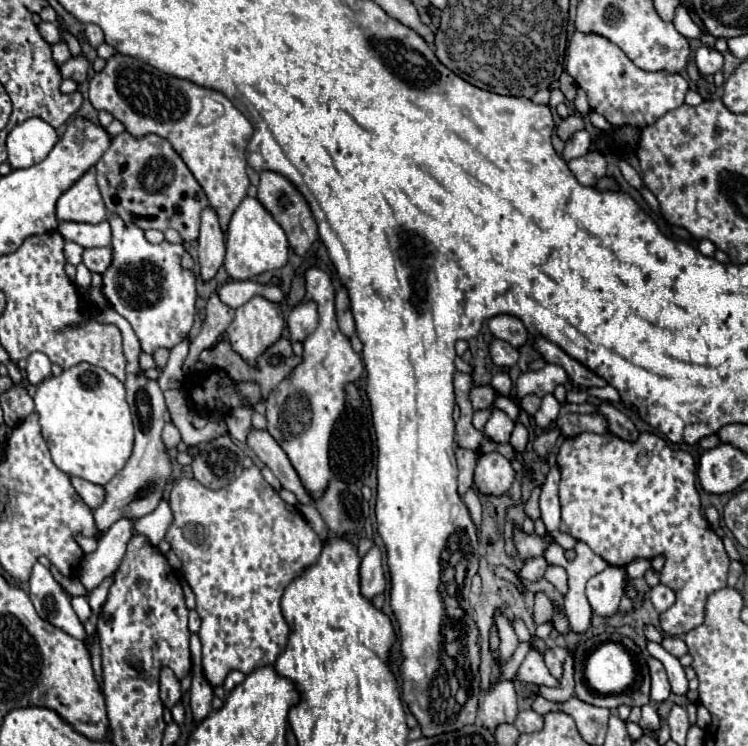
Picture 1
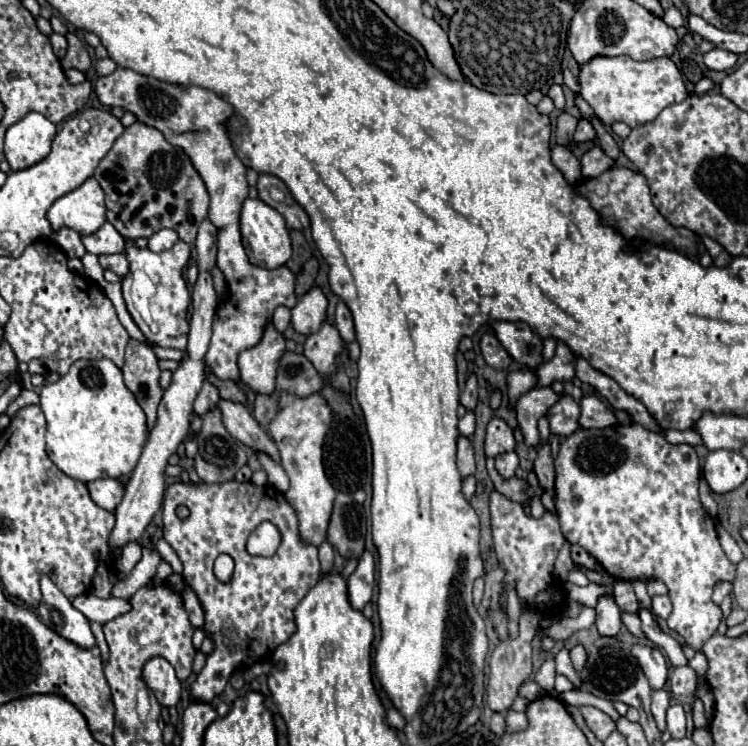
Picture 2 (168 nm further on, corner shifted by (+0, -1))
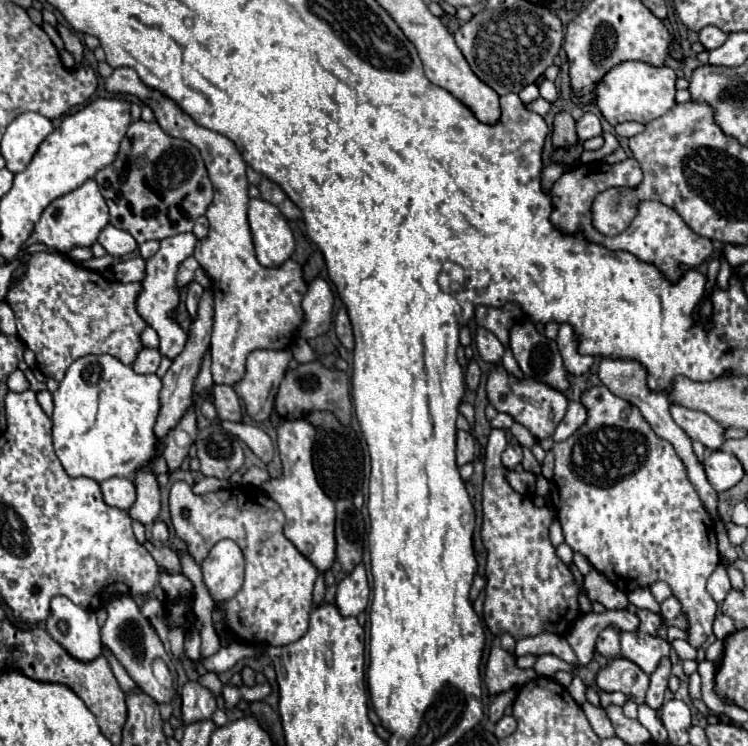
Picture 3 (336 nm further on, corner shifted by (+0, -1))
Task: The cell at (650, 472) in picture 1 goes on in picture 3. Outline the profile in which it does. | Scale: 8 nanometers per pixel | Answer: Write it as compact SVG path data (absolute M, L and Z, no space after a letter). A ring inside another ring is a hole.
M605 385L585 391L581 403L589 413L585 425L579 427L569 439L553 445L555 477L551 501L557 511L565 543L573 551L583 553L599 573L603 573L617 589L625 593L631 593L637 587L649 587L655 581L669 583L687 617L687 641L691 647L699 649L713 633L713 619L717 615L717 603L705 587L709 575L721 561L717 551L715 523L705 511L673 445L653 433L635 405L615 397Z

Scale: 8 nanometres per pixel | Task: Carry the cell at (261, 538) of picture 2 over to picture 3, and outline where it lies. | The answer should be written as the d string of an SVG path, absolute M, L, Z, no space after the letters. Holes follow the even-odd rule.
M305 419L283 421L277 427L277 447L283 461L283 475L261 485L261 489L281 505L285 513L283 535L319 569L327 571L335 561L335 505L317 483L313 471L313 441L317 429Z

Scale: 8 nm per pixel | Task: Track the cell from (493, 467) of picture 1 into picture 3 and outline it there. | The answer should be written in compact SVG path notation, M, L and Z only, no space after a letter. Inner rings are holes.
M509 445L509 447L503 451L503 457L501 457L505 469L515 469L515 465L519 465L521 459L523 459L523 455L521 455L521 445Z

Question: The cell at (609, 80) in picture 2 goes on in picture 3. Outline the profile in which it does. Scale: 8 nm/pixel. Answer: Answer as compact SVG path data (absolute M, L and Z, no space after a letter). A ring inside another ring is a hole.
M625 61L613 67L613 71L607 71L605 79L597 83L595 105L611 125L617 125L623 121L637 121L647 125L653 119L665 115L675 105L675 91L677 91L675 81L677 81L677 75L667 65L653 67L643 61Z

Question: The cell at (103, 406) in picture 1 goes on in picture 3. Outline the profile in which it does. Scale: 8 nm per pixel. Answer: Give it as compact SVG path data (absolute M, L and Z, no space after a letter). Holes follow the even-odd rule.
M85 355L73 361L59 389L53 391L53 447L71 477L89 477L97 483L109 477L127 477L157 453L153 425L159 413L161 379L137 375L111 355Z

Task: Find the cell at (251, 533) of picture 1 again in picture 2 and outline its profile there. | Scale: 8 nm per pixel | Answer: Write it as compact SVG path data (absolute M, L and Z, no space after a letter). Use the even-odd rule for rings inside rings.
M175 481L167 487L165 491L165 501L163 501L163 539L175 549L177 557L183 563L183 577L187 585L197 593L199 601L203 603L205 609L205 633L209 639L215 641L215 651L207 657L207 663L203 671L197 675L197 679L191 685L191 701L199 703L211 703L213 697L221 695L233 669L237 667L251 667L257 661L269 659L273 651L285 643L293 633L295 633L295 617L293 611L297 603L307 595L307 591L319 581L319 559L317 559L317 547L305 545L299 537L299 521L293 511L293 507L283 501L281 493L271 487L257 487L251 481L247 483L221 483L221 485L209 485L209 483L199 483L199 485L185 485L181 481ZM179 505L187 505L191 515L189 519L179 519L175 515L175 509ZM271 521L279 531L281 531L281 545L273 557L255 557L249 555L245 549L245 541L251 535L251 531L263 523ZM219 553L229 553L235 559L235 573L229 583L221 583L213 575L213 561Z

